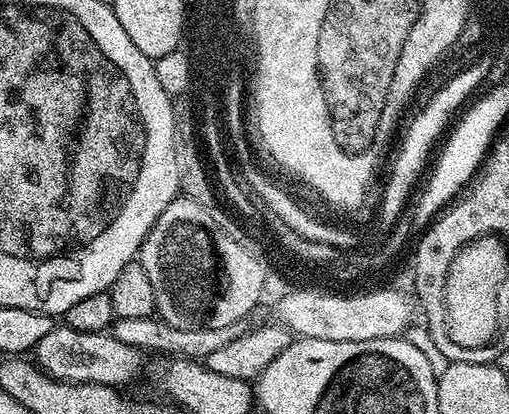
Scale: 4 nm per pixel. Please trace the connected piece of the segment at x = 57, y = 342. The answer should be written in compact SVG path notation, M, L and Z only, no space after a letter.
M65 323L57 324L50 335L45 335L36 344L34 350L35 364L41 371L49 373L59 381L70 383L98 383L124 387L140 373L144 365L145 354L130 343L122 343L111 332L87 333L74 330Z

